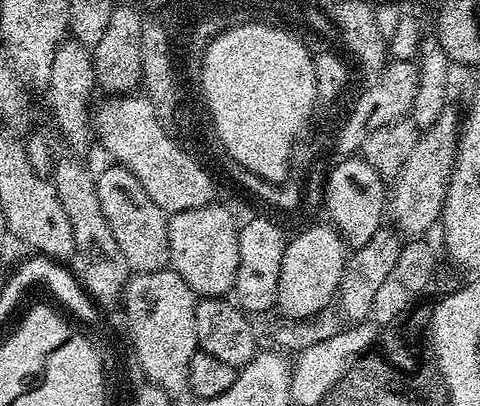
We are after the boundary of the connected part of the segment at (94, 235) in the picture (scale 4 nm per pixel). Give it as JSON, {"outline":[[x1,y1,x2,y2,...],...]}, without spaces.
{"outline":[[63,158,54,163,53,181,57,200,61,200,61,208,65,208,65,216,69,216,69,224,73,224,75,237,75,253,73,273,84,290,95,299,100,307,106,308,120,301,123,289,127,287,129,271,125,256,121,256,121,248,117,240,113,240,113,232,109,228,109,220,105,220,105,212,101,212,101,200,97,200,95,187,96,175,79,158]]}

